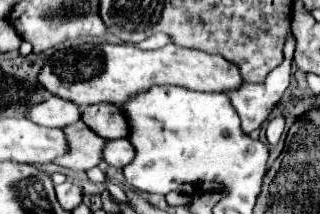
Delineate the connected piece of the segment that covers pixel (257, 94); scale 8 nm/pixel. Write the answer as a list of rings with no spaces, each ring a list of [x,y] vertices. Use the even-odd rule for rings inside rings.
[[[289,34],[283,49],[285,60],[276,70],[270,72],[266,84],[245,82],[237,90],[224,92],[240,116],[244,134],[252,134],[254,130],[258,130],[268,120],[270,110],[284,96],[284,90],[290,84],[290,68],[295,46],[296,39]]]

